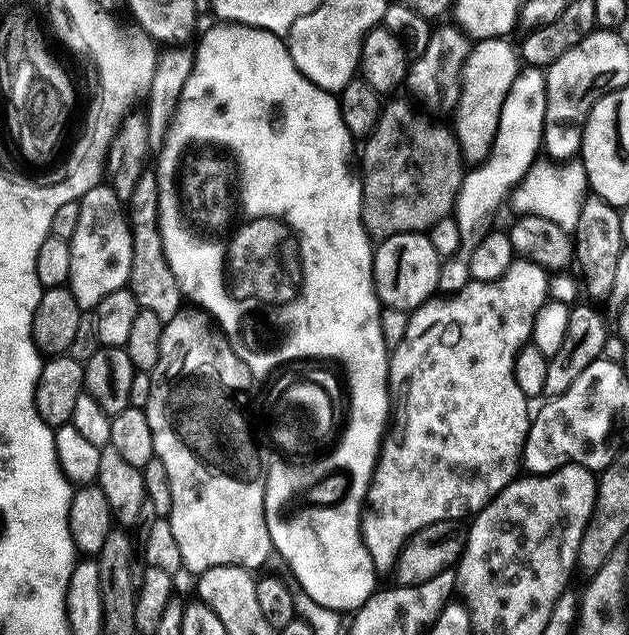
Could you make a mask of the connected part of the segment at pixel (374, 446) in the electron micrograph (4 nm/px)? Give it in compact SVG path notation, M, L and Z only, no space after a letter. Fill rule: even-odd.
M226 21L216 22L216 27L211 27L203 36L198 36L199 44L193 47L195 55L195 64L191 70L191 76L189 81L185 81L185 89L181 93L179 98L179 104L175 106L175 115L171 118L171 124L167 126L167 135L163 139L162 147L158 148L157 155L159 155L159 167L154 168L155 176L157 177L157 185L159 186L159 232L161 233L161 241L163 242L163 248L165 249L165 257L169 261L169 269L173 269L173 277L177 277L179 287L184 293L184 296L188 300L191 299L192 304L198 305L202 310L206 311L211 316L212 320L217 324L220 331L227 336L229 345L233 349L233 353L237 353L237 357L241 357L241 361L245 361L245 365L250 369L252 376L256 380L263 381L270 376L273 365L278 365L280 361L285 361L288 357L297 357L299 355L320 355L320 357L337 357L337 359L343 359L343 363L347 363L345 370L349 373L349 389L353 393L355 398L355 419L351 419L351 431L347 431L347 439L343 442L343 447L339 447L339 455L335 455L335 459L331 459L331 465L337 465L340 472L346 473L348 471L351 474L351 487L343 497L343 503L331 503L328 507L307 507L304 511L299 511L296 515L291 515L286 519L282 515L283 506L287 503L287 498L296 490L293 485L293 477L291 471L285 470L285 465L281 461L275 461L275 463L268 462L265 467L265 521L267 522L267 528L269 529L269 537L271 538L271 546L276 556L280 555L285 562L291 566L291 571L295 574L296 579L299 581L299 589L302 594L309 596L313 601L317 601L317 605L322 607L328 607L330 611L338 611L340 613L354 613L363 606L370 595L374 595L377 590L377 584L375 584L375 578L377 578L377 572L373 561L369 557L369 549L365 549L363 544L363 532L361 530L361 504L366 500L367 487L371 484L371 477L375 473L375 461L379 458L379 449L385 438L385 432L389 427L389 416L393 411L393 400L389 390L389 384L387 381L387 365L389 362L389 348L385 345L385 341L381 337L381 317L379 312L381 310L381 304L379 302L379 295L375 291L375 278L373 277L373 265L371 264L373 258L373 240L368 235L367 230L363 227L363 184L360 176L355 175L351 172L351 143L353 144L353 136L349 133L349 129L345 129L345 121L341 117L341 109L339 108L338 98L332 92L326 91L318 87L313 81L309 81L303 76L302 73L297 69L297 65L293 65L293 57L289 53L286 42L280 36L274 35L272 31L266 31L260 27L250 27L244 23L229 23ZM286 303L295 303L295 319L291 319L287 323L287 332L284 333L280 339L275 339L270 343L271 339L271 327L263 319L255 319L250 323L249 320L243 319L246 315L251 315L254 311L263 311L266 307L283 307Z

